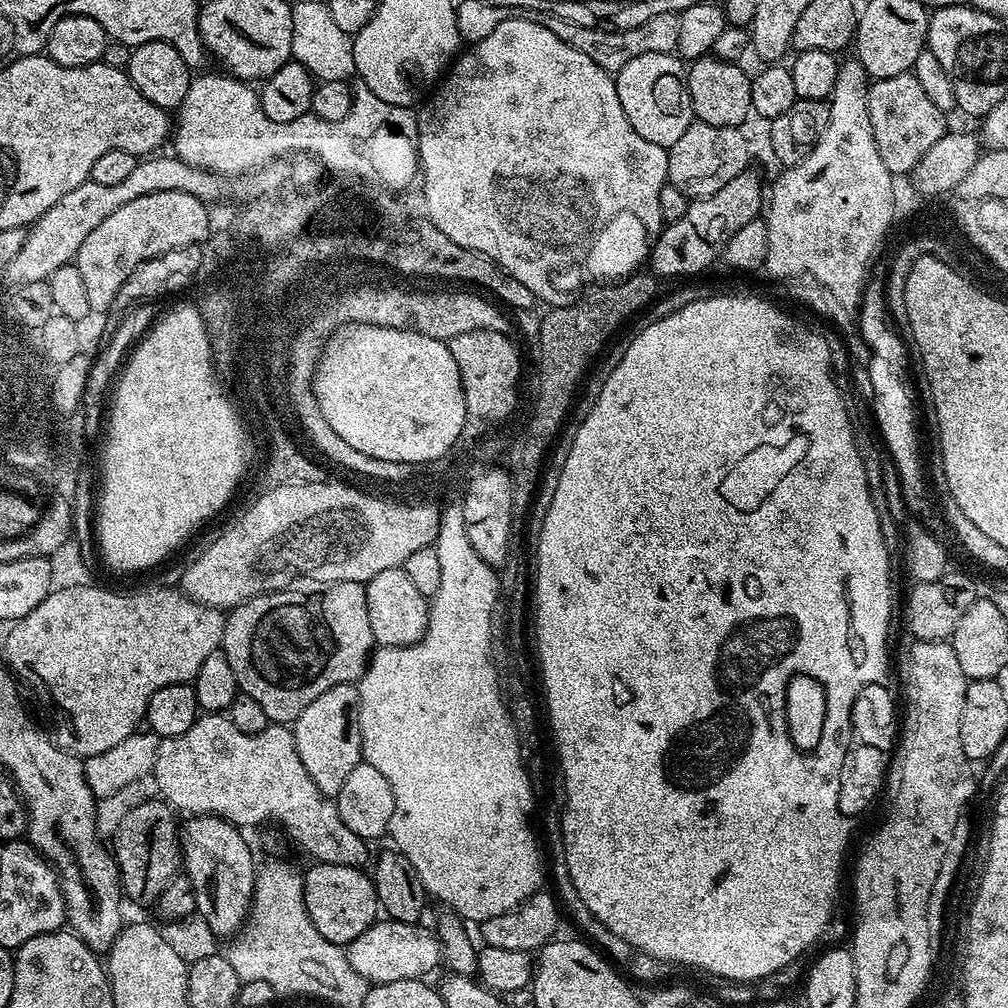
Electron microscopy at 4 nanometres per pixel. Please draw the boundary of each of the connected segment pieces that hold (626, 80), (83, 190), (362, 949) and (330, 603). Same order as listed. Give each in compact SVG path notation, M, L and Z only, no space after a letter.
M638 54L638 58L630 58L626 66L615 73L618 102L622 102L622 110L626 110L626 118L630 126L646 142L654 142L663 148L671 148L682 134L694 122L692 103L688 93L686 79L686 64L679 55L666 54Z
M164 154L141 159L129 177L115 186L102 186L102 182L94 182L89 178L82 186L74 186L70 194L58 198L58 202L54 202L54 206L50 206L50 210L46 210L46 214L42 214L27 229L22 250L18 250L14 262L8 264L6 275L12 286L47 280L50 274L54 274L54 270L58 270L58 266L73 263L90 230L96 229L105 218L110 218L114 210L126 206L126 202L134 202L134 198L146 198L146 194L158 194L166 190L194 194L194 198L205 202L215 201L221 195L222 180L219 175L188 165L175 154L160 155Z
M387 918L377 919L366 930L362 930L362 934L358 934L358 938L354 938L354 942L346 945L346 955L350 966L358 974L362 974L362 978L367 980L369 985L385 984L386 982L398 982L399 980L418 980L427 977L427 972L432 972L441 965L440 958L440 942L436 938L436 933L431 927L424 928L423 923L419 924L403 924L397 920Z
M338 582L313 596L296 591L267 592L231 609L222 641L237 689L262 706L268 721L285 726L295 725L298 714L330 686L356 684L374 651L364 585Z

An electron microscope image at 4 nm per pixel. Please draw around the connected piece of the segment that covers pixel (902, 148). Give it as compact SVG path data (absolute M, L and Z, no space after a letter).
M903 72L894 78L875 81L868 90L870 106L870 126L874 134L874 142L878 146L878 154L882 154L882 162L886 162L886 170L894 174L911 173L912 167L941 140L946 131L945 113L930 102L930 98L922 90L918 78Z

